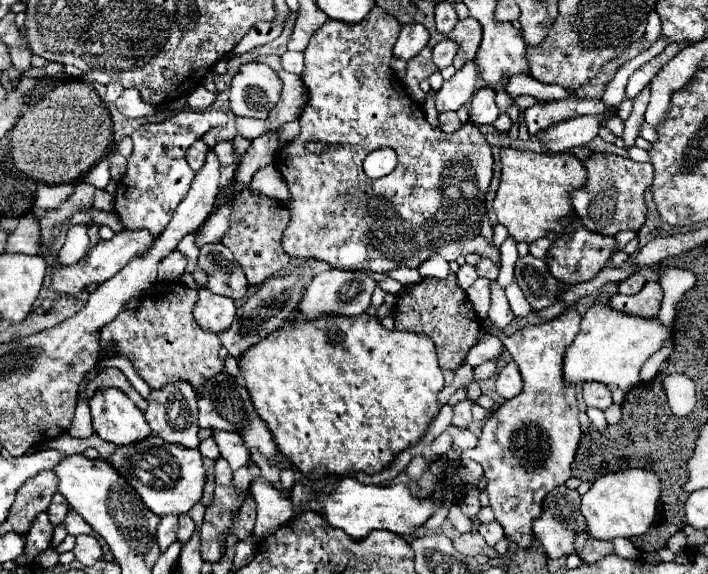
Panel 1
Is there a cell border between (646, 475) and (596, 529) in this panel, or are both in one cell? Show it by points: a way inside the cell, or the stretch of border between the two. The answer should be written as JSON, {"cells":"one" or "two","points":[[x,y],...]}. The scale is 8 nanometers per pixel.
{"cells":"one","points":[[614,497]]}

